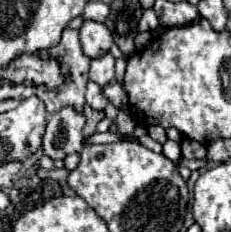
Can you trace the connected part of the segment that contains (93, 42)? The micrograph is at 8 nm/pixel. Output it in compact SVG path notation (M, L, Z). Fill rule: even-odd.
M95 20L83 22L83 26L79 28L79 38L81 38L83 52L89 58L99 58L101 54L109 52L109 48L113 46L113 36L109 34L107 26Z

